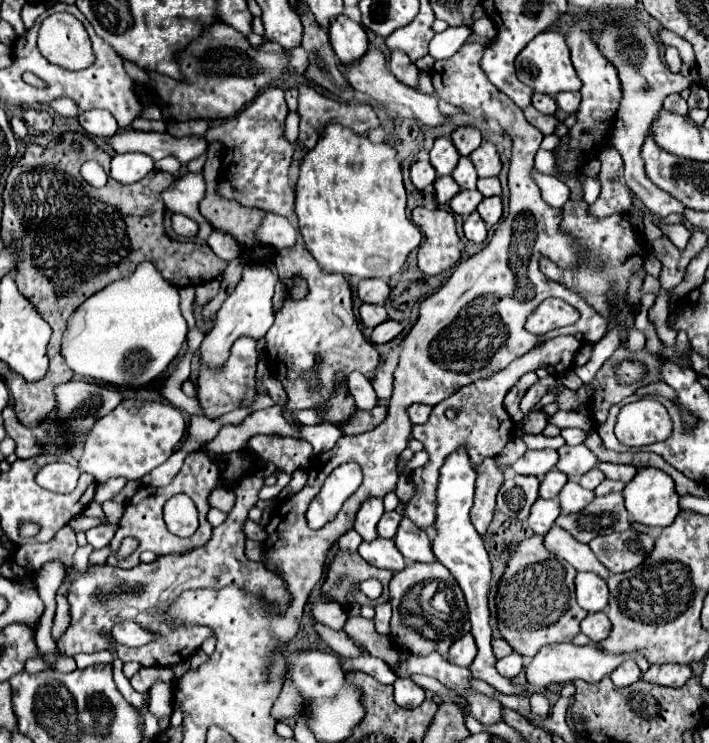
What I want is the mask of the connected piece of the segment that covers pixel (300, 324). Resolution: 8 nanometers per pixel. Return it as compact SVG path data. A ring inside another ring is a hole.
M299 242L293 250L279 250L275 256L275 266L279 270L279 280L285 286L291 286L295 276L307 280L309 296L305 300L285 300L283 308L275 316L275 324L267 332L267 360L271 362L271 372L287 390L289 410L311 408L319 404L323 398L329 398L333 392L333 382L337 372L345 372L347 376L353 370L359 370L365 376L371 376L379 364L379 354L371 342L361 334L351 302L351 288L343 274L329 274L317 264L317 260L309 254L309 250ZM321 356L321 362L315 360ZM315 370L319 374L317 392L309 394L307 388L315 390L303 374Z

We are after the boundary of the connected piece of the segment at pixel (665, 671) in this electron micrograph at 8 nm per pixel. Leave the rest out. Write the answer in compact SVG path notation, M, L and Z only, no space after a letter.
M659 664L659 666L651 666L643 678L647 682L659 684L659 686L673 686L673 688L681 688L689 678L691 678L693 670L689 664Z

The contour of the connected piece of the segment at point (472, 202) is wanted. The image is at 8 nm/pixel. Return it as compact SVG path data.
M461 190L457 196L451 198L449 206L451 206L451 210L453 210L455 214L467 216L467 214L471 214L471 212L477 208L477 204L479 204L481 200L483 200L481 192L477 192L477 190Z

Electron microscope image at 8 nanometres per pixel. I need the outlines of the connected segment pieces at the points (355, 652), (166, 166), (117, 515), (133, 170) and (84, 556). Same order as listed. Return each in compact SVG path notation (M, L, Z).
M313 620L313 628L321 634L321 638L325 640L325 644L339 656L361 656L363 650L357 648L353 644L353 640L341 630L341 632L333 632L331 628L325 628L323 624L319 624L317 620Z
M169 156L161 159L160 161L156 161L154 164L156 170L161 170L169 173L174 173L179 170L181 164L174 156Z
M107 500L103 502L103 512L105 512L105 520L111 524L117 524L123 516L123 504L115 502L115 500Z
M115 154L111 160L111 178L121 184L133 184L153 170L153 160L145 154Z
M91 544L81 546L81 548L75 552L75 564L77 564L79 570L89 566L89 556L91 556L91 552L93 552L93 546L91 546Z

